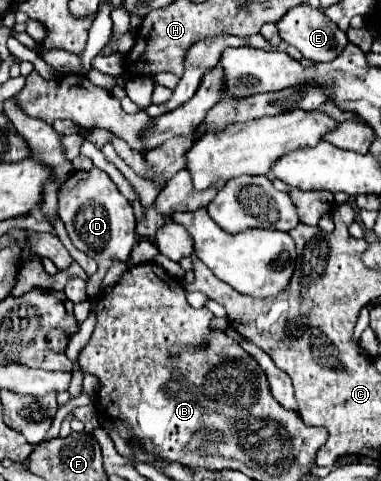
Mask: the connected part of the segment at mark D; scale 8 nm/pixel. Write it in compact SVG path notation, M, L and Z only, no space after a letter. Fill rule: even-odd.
M101 169L91 171L75 171L59 189L59 217L65 223L71 243L87 253L89 257L97 259L99 271L107 271L109 259L127 261L131 247L137 241L135 233L135 215L131 203L119 193L117 185L109 179L109 175Z

